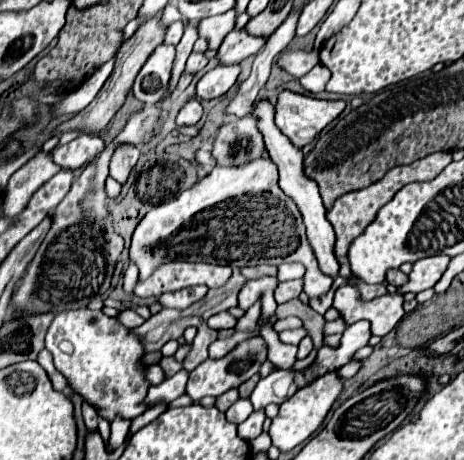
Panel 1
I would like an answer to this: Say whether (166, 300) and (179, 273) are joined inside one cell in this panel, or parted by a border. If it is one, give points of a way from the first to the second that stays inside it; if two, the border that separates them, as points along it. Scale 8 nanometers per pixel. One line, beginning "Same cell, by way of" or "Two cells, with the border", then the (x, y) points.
Two cells, with the border (158, 300), (160, 295), (167, 292), (179, 291), (180, 289), (196, 285), (206, 285), (209, 290)

